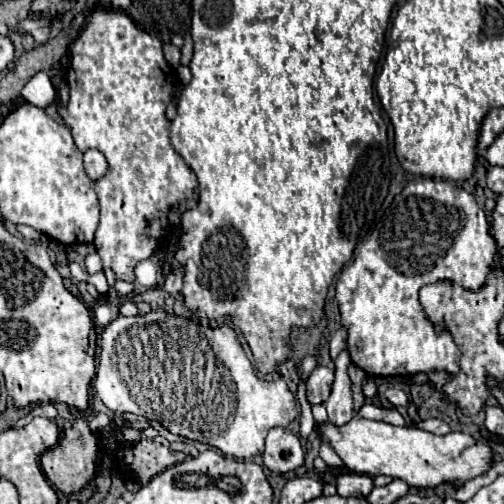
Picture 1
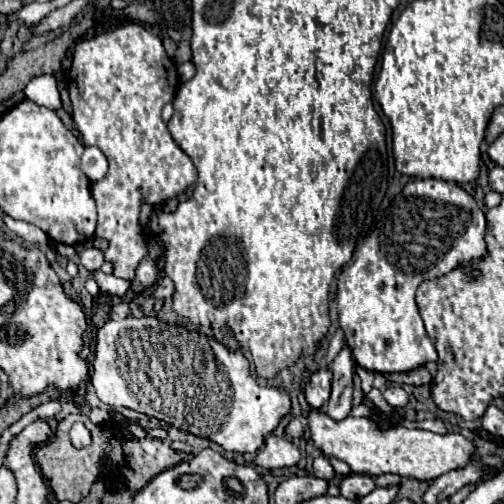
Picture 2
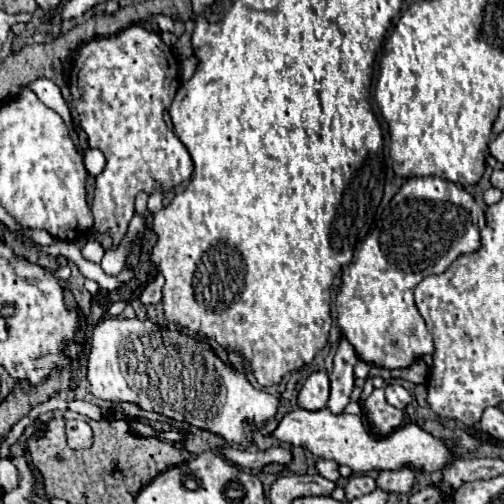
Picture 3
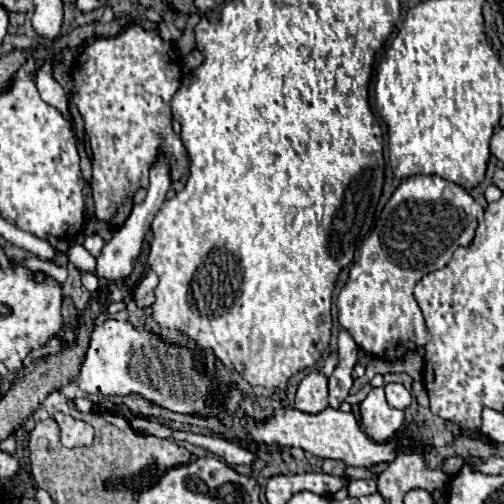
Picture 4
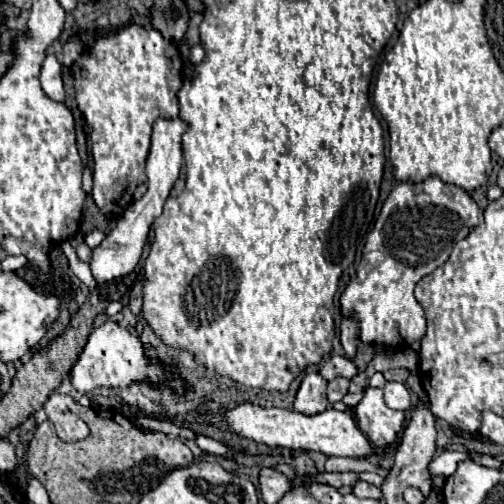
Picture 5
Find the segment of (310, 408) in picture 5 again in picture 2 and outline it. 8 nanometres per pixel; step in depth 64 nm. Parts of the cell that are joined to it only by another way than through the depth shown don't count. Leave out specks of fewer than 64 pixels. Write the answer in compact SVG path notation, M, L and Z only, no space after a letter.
M316 370L306 386L306 402L310 408L322 408L330 398L330 384L332 372L330 370Z

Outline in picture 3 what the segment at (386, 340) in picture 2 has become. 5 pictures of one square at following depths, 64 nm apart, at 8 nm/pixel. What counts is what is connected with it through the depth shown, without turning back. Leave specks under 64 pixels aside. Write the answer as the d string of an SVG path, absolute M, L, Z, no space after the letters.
M438 176L410 178L392 198L382 214L382 222L362 240L352 264L342 272L342 286L336 296L338 324L356 348L358 360L378 368L408 368L422 356L432 356L432 336L414 306L414 288L426 274L442 274L460 254L472 254L480 248L480 230L484 228L484 212L476 200L458 184Z

